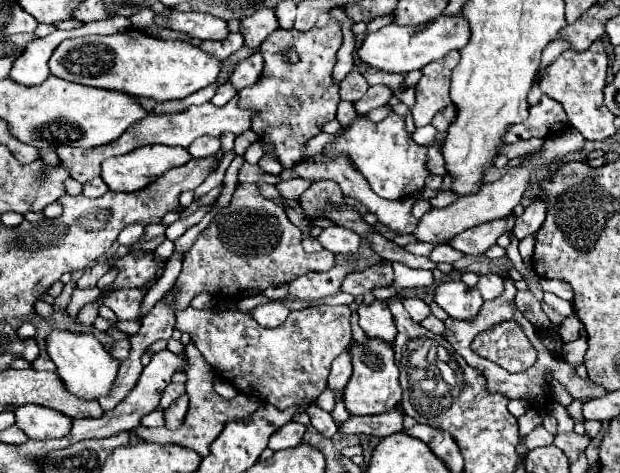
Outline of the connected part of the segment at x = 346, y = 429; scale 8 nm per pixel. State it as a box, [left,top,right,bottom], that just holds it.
[340,409,402,437]

